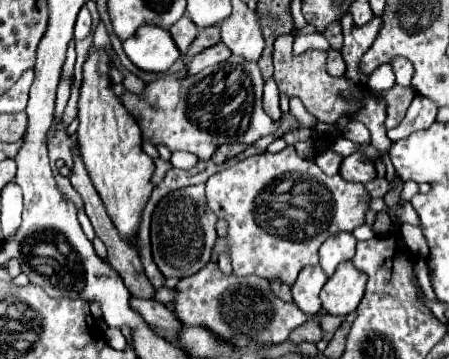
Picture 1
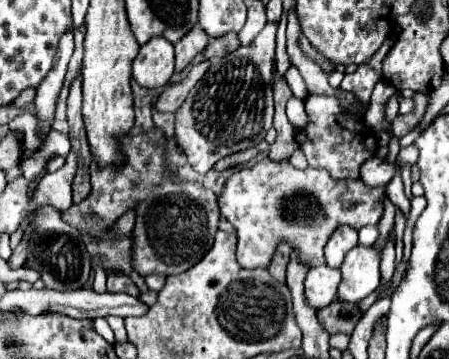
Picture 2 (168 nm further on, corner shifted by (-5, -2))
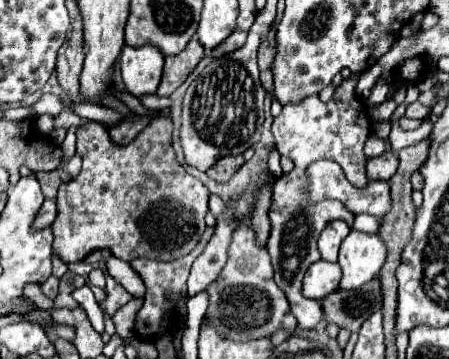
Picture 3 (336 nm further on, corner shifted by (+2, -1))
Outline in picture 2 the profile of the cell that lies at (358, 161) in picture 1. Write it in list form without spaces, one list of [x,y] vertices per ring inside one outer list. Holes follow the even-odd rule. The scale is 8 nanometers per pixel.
[[[371,157],[361,167],[361,181],[371,187],[385,187],[395,177],[395,171],[397,171],[397,167],[393,161],[387,161],[381,157]]]

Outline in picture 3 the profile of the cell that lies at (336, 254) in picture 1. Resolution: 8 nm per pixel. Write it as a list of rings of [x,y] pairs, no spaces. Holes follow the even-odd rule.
[[[342,220],[330,222],[330,224],[322,230],[322,234],[320,234],[320,238],[318,238],[318,250],[320,250],[320,254],[322,254],[322,260],[326,260],[326,262],[336,262],[340,244],[342,244],[342,240],[344,240],[348,234],[350,234],[350,226],[348,226],[346,222],[342,222]]]

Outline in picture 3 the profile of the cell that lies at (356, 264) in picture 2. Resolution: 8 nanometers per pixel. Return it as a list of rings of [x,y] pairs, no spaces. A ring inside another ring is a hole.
[[[352,230],[340,246],[338,264],[342,268],[340,288],[358,290],[380,272],[384,264],[384,244],[376,234]]]

